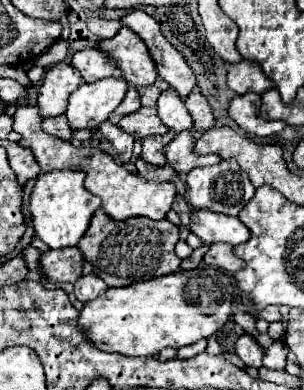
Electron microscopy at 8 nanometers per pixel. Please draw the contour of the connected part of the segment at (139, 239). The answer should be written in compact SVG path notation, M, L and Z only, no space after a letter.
M96 210L84 238L78 242L78 248L84 254L84 260L94 266L94 274L104 280L110 288L116 288L178 272L180 260L174 254L176 242L178 226L168 220L130 218L118 222L102 210Z

